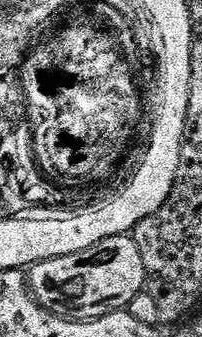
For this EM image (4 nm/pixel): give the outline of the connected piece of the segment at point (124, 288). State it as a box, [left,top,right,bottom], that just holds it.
[27,234,147,321]

